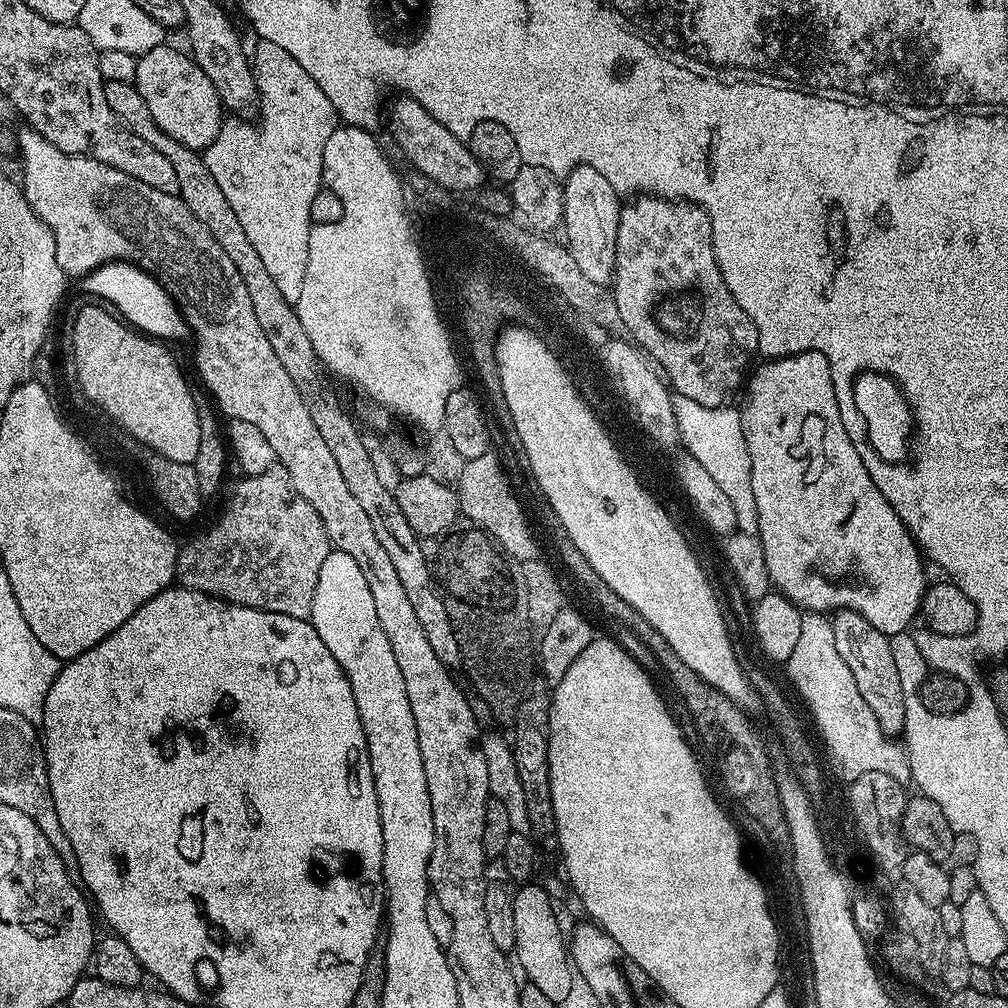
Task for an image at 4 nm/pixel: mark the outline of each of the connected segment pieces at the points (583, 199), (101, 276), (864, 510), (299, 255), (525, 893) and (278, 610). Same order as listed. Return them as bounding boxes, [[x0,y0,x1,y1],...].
[[562,164,621,285],[80,261,191,342],[740,350,930,638],[202,38,338,306],[512,883,574,1002],[175,466,330,620]]

